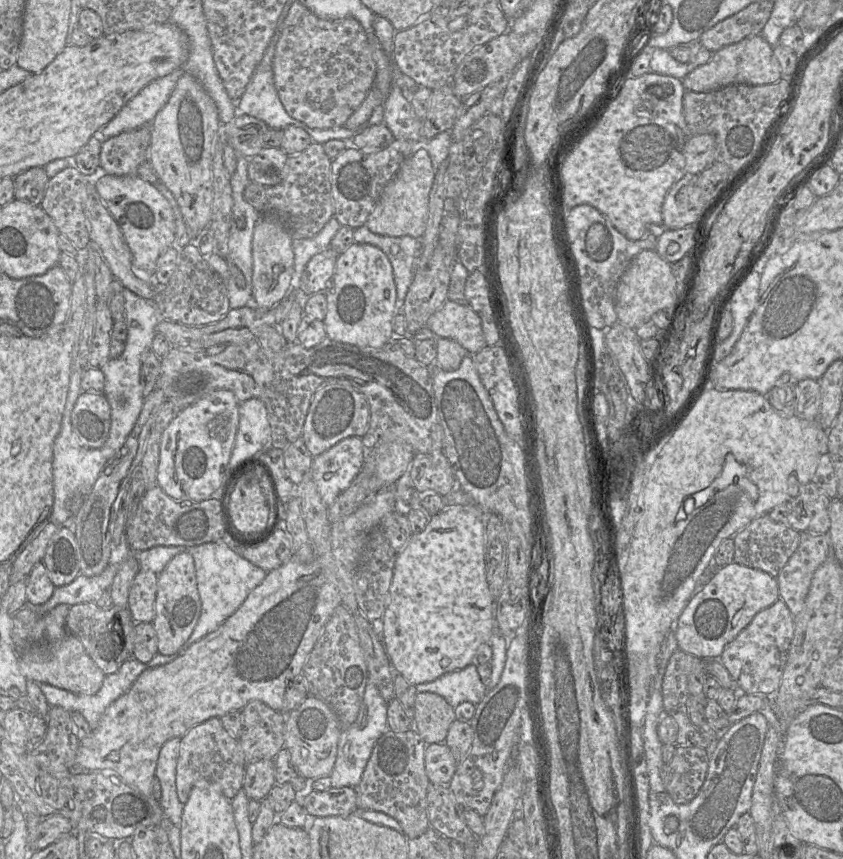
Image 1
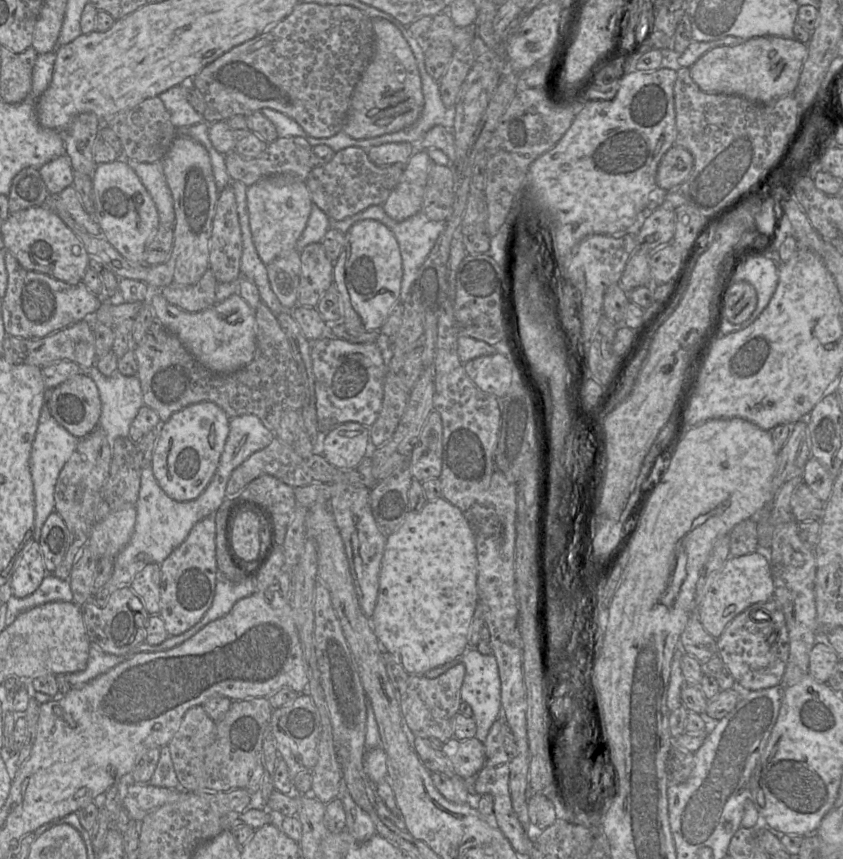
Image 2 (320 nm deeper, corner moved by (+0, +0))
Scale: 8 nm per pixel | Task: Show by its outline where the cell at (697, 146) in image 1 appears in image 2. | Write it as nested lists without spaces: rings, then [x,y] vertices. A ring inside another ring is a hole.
[[[673,145],[661,158],[656,171],[656,185],[671,190],[683,183],[694,164],[692,154],[685,148]]]

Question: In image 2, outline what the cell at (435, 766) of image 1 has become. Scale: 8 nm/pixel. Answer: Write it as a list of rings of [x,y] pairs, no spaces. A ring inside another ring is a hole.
[[[476,737],[458,740],[451,738],[442,744],[441,751],[453,765],[455,775],[471,781],[485,763],[484,744]]]

